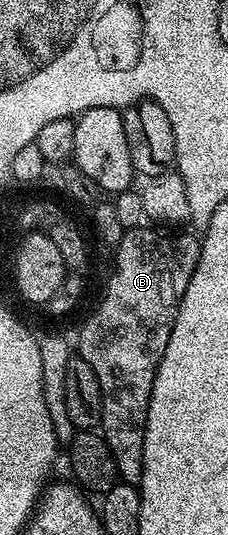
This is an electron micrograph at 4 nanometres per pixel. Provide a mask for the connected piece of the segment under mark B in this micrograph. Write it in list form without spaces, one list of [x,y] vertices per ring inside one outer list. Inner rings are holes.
[[[142,227],[126,229],[121,241],[115,247],[117,253],[117,270],[109,277],[109,286],[97,305],[97,310],[81,325],[81,334],[77,337],[79,355],[95,371],[95,379],[99,379],[101,388],[101,424],[100,432],[109,444],[111,455],[117,464],[117,476],[124,484],[140,486],[143,475],[143,439],[147,411],[151,399],[151,387],[155,383],[155,375],[159,371],[159,363],[163,359],[163,351],[167,351],[167,339],[171,339],[171,327],[175,327],[175,319],[179,311],[179,303],[183,299],[183,291],[187,291],[187,283],[191,283],[191,275],[197,266],[201,254],[201,241],[189,233],[160,233],[160,228]]]

